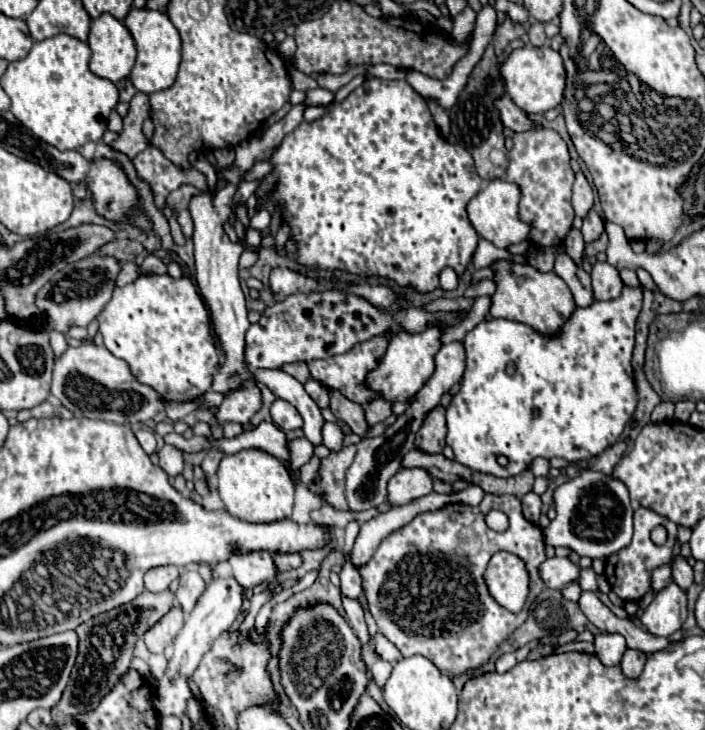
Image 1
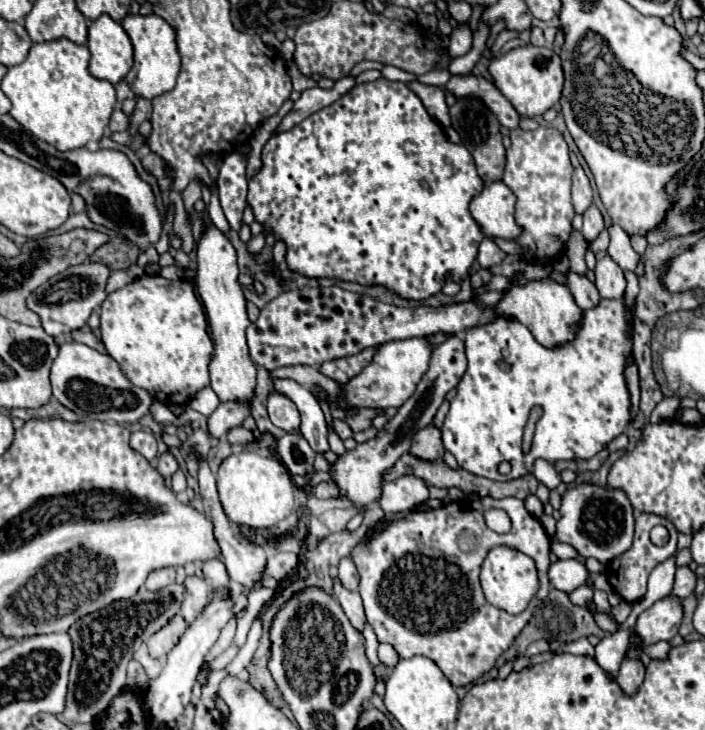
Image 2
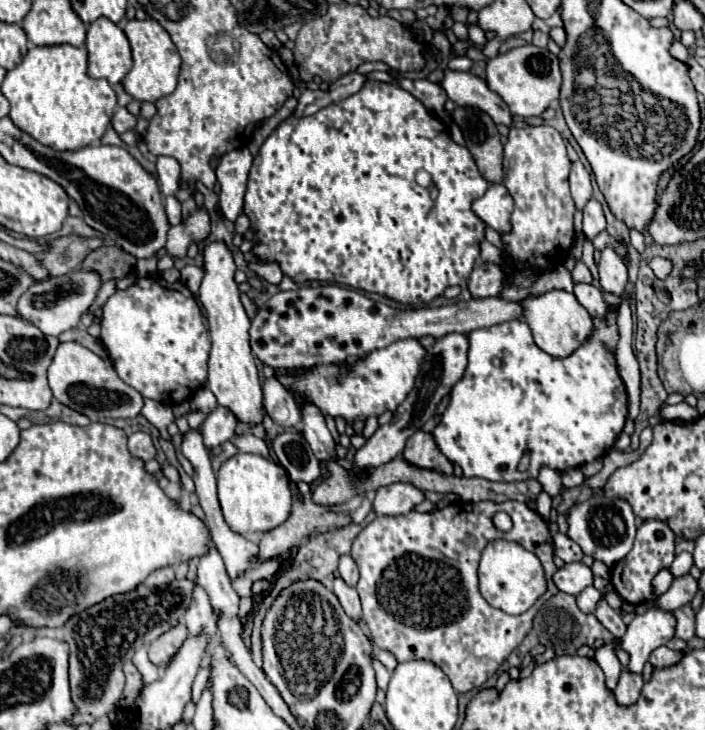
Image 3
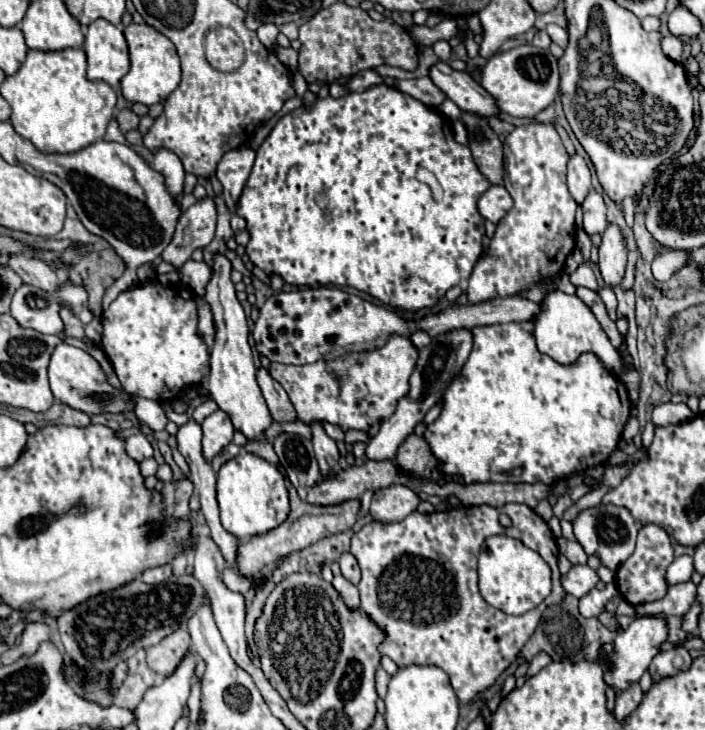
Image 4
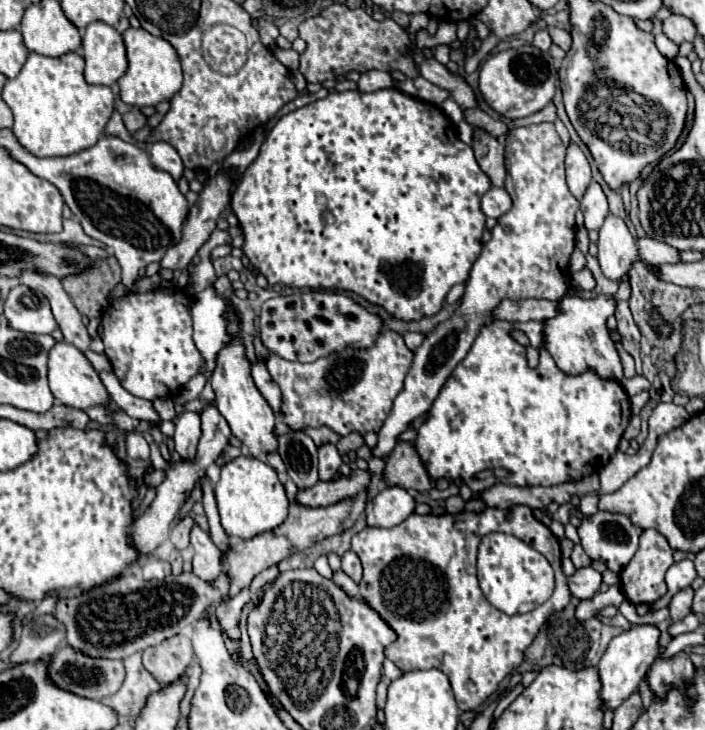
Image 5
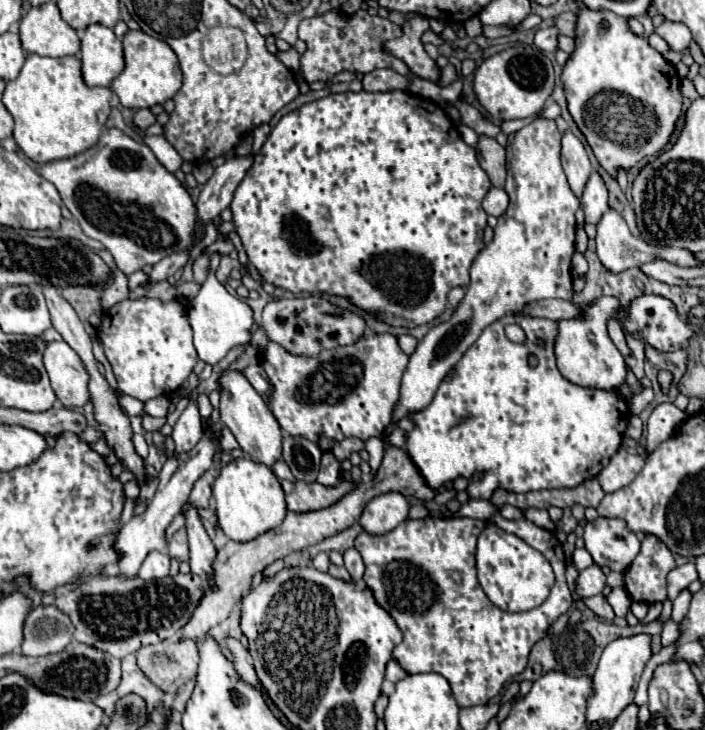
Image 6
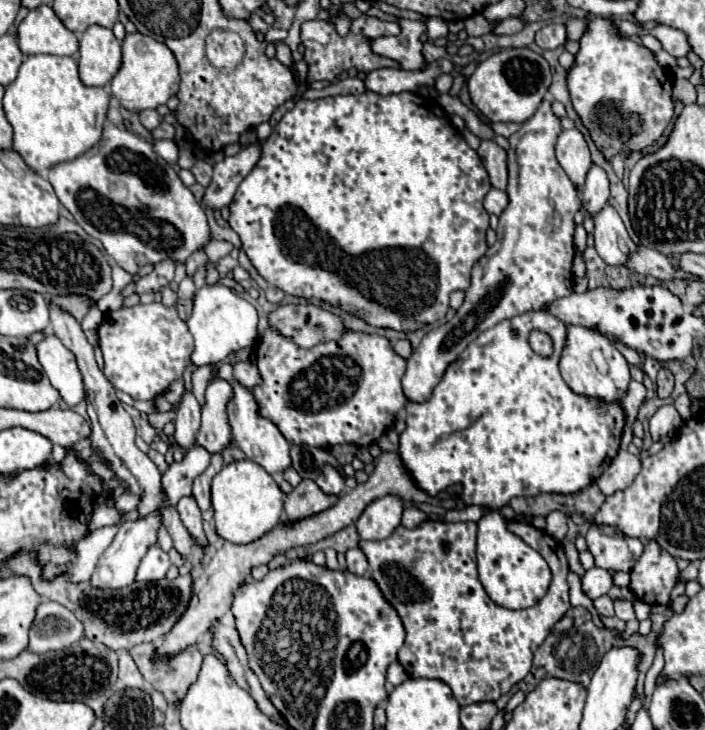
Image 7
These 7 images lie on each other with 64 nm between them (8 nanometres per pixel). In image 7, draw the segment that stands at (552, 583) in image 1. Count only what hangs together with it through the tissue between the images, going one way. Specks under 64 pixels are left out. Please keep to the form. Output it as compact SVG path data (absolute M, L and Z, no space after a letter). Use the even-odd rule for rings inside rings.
M590 568L582 576L582 590L588 598L598 598L612 588L612 574L602 568Z

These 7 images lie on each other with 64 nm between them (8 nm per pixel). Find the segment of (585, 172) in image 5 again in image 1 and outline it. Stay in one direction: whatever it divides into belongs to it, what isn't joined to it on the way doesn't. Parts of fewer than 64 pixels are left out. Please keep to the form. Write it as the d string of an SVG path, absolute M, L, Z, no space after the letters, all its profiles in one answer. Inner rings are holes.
M576 174L576 182L574 182L574 190L572 190L572 206L574 206L574 212L576 216L584 218L590 208L594 204L594 194L592 194L592 188L588 184L588 180L584 178L584 174Z

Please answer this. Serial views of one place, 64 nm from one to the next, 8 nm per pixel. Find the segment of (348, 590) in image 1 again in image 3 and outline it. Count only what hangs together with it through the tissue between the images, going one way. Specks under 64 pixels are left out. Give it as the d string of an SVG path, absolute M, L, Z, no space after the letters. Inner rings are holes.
M342 556L342 558L340 558L338 572L340 572L342 580L344 580L348 586L356 586L356 584L358 584L358 568L356 568L356 562L354 562L350 556Z

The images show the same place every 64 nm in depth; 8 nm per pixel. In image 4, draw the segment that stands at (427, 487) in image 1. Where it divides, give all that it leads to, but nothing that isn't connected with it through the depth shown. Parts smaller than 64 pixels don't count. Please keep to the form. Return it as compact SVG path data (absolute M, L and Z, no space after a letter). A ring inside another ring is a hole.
M392 484L374 492L370 516L380 522L400 522L416 510L418 504L420 498L414 490L404 484Z

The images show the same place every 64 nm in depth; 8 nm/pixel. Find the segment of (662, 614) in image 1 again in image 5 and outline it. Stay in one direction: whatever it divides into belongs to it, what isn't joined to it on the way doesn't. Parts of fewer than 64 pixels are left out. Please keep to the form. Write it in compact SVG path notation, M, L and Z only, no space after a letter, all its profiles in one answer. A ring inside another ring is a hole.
M642 624L642 626L632 626L630 630L622 632L620 636L616 636L604 656L598 662L598 670L600 670L600 680L602 680L602 708L618 708L622 704L622 700L626 700L632 692L638 690L640 680L646 676L650 664L656 660L658 656L658 638L660 638L660 630L654 624Z

